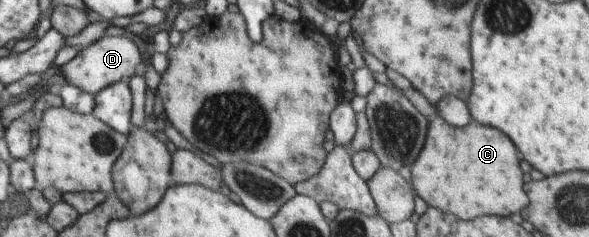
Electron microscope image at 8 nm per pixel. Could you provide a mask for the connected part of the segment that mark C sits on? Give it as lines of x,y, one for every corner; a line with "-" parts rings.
440,115
430,118
424,148
412,163
414,192
429,207
472,220
482,215
514,215
528,205
524,175
514,143
498,129
470,123
462,129
450,127

